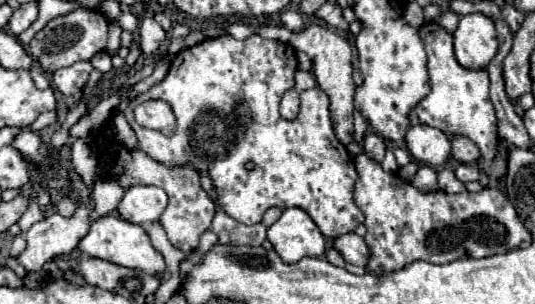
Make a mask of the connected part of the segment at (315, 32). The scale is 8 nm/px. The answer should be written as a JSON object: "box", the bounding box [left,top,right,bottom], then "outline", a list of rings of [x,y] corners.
{"box":[224,23,356,145],"outline":[[[232,23],[224,27],[226,33],[230,33],[234,39],[246,39],[250,35],[260,35],[264,39],[278,39],[282,43],[290,43],[294,49],[304,51],[312,63],[314,63],[314,75],[318,81],[318,87],[324,89],[324,93],[330,97],[330,113],[334,119],[334,133],[336,137],[348,145],[352,141],[352,119],[354,119],[354,93],[356,93],[356,85],[352,81],[352,47],[348,43],[348,39],[340,37],[338,33],[334,33],[330,27],[320,25],[320,23],[312,23],[308,27],[304,27],[302,31],[294,33],[288,31],[282,25],[258,25],[258,27],[250,27],[244,23]]]}

